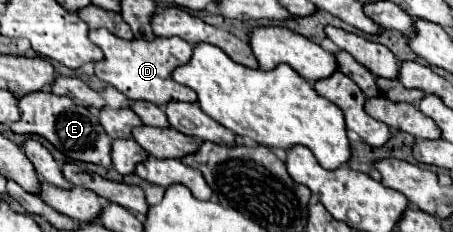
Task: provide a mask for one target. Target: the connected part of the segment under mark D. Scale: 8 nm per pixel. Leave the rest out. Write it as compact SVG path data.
M98 28L98 30L90 30L88 38L100 46L100 50L104 52L104 60L94 62L94 70L96 76L106 82L112 84L116 90L120 90L122 94L126 94L126 98L130 100L148 100L154 102L158 106L164 106L166 102L196 102L196 92L190 90L188 86L182 86L178 82L172 80L170 72L174 66L186 64L188 56L192 56L192 46L176 36L172 38L152 38L152 40L144 40L144 38L134 38L134 40L122 40L118 36L114 36L112 32Z

